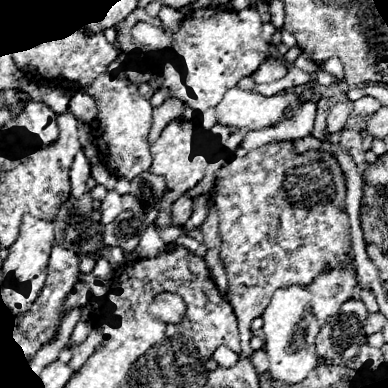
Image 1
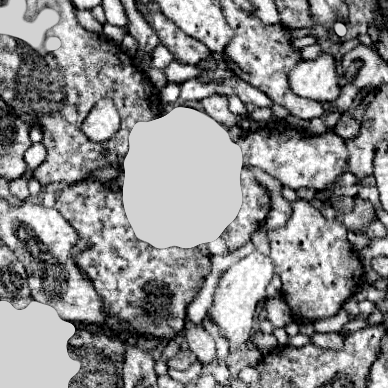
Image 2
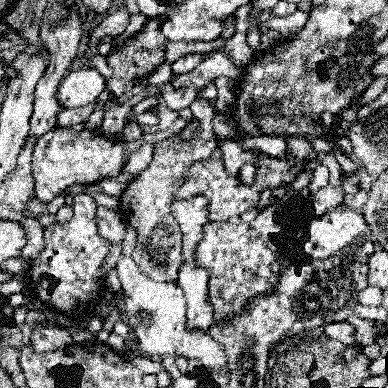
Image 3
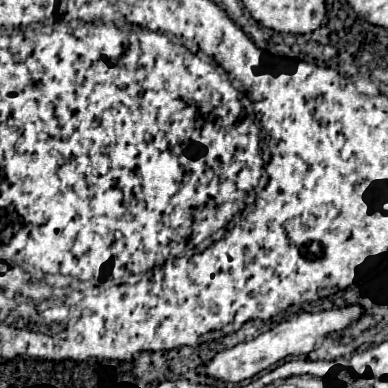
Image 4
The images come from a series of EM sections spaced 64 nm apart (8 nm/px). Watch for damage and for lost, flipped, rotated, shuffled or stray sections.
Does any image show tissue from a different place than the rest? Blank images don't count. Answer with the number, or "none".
4

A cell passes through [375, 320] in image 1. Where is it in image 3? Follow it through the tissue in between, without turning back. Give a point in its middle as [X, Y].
[370, 296]

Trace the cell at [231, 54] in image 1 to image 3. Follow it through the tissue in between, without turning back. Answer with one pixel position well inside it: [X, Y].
[66, 276]

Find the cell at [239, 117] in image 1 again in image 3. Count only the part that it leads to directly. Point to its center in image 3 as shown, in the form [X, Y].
[156, 311]

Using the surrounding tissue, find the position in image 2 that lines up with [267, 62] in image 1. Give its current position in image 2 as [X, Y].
[286, 314]

